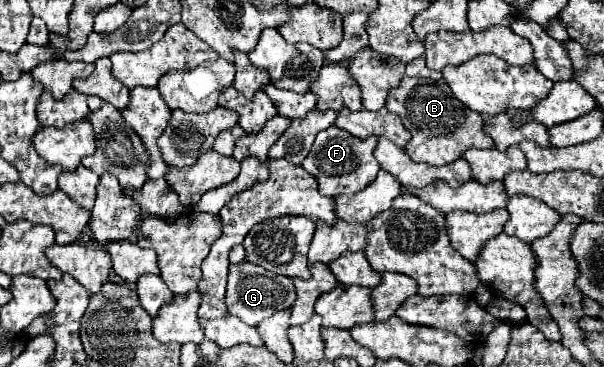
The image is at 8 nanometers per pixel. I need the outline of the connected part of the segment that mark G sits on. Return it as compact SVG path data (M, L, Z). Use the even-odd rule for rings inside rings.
M248 261L230 265L230 269L228 269L228 287L226 287L228 313L236 315L238 319L242 319L248 325L258 325L264 317L270 317L272 313L276 313L280 309L292 307L294 299L296 299L294 285L284 275L274 275L274 273L266 271L264 267L258 267Z

